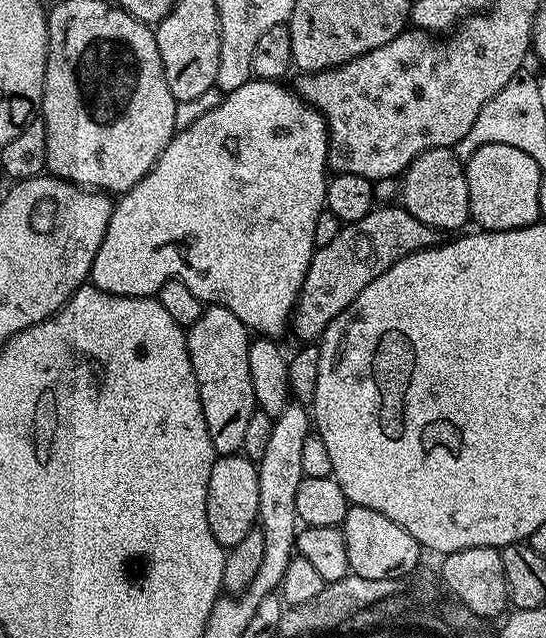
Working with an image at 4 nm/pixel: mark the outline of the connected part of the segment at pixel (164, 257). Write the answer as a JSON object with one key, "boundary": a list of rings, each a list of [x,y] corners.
{"boundary":[[[252,77],[240,88],[224,94],[220,105],[199,117],[197,121],[183,130],[176,130],[171,143],[161,152],[155,167],[133,189],[122,192],[112,206],[109,217],[109,229],[105,229],[105,237],[101,241],[101,249],[97,249],[97,257],[93,257],[93,265],[89,276],[90,286],[110,295],[125,297],[158,296],[161,285],[171,279],[181,281],[197,293],[197,297],[205,305],[214,305],[229,309],[252,332],[263,337],[279,337],[288,330],[295,309],[295,302],[301,293],[301,285],[305,281],[305,273],[309,269],[309,261],[315,256],[315,238],[313,232],[317,226],[317,217],[325,210],[327,202],[327,180],[329,178],[329,132],[327,121],[318,108],[312,106],[302,95],[282,87],[282,82],[273,79],[257,79]]]}

